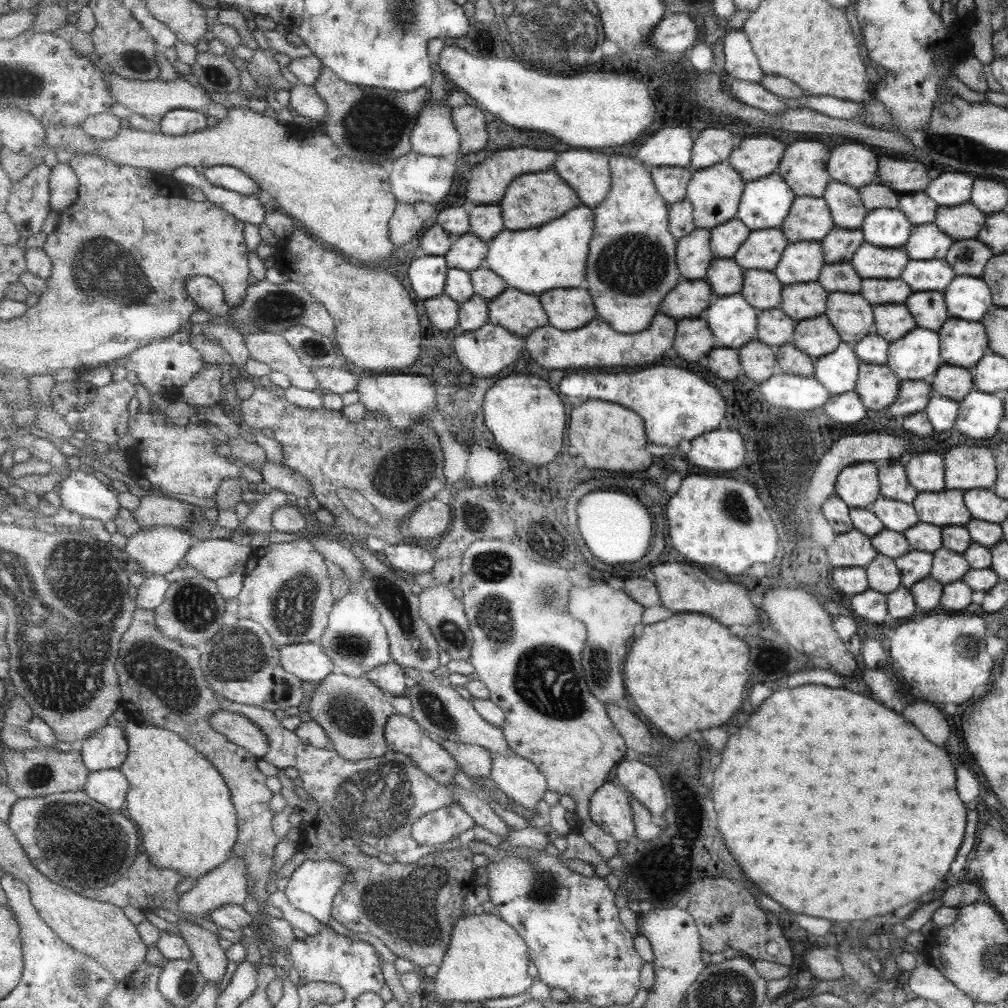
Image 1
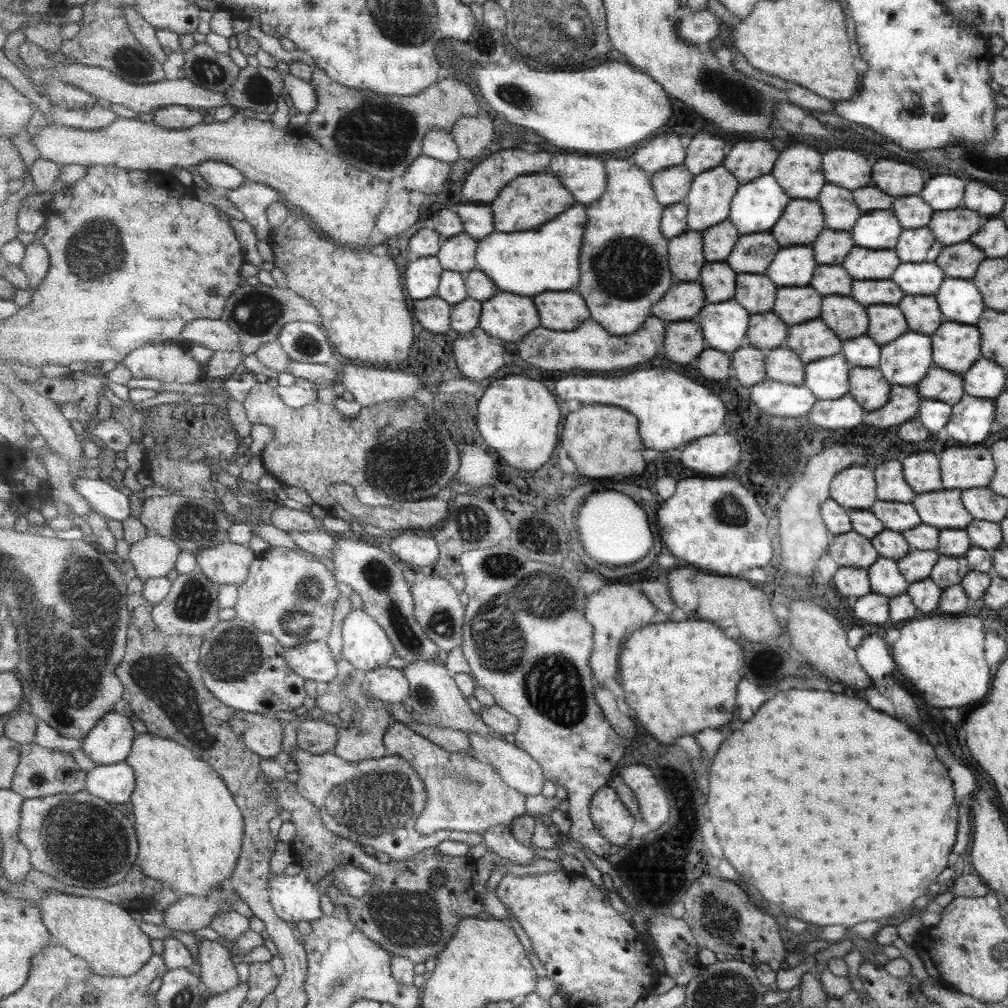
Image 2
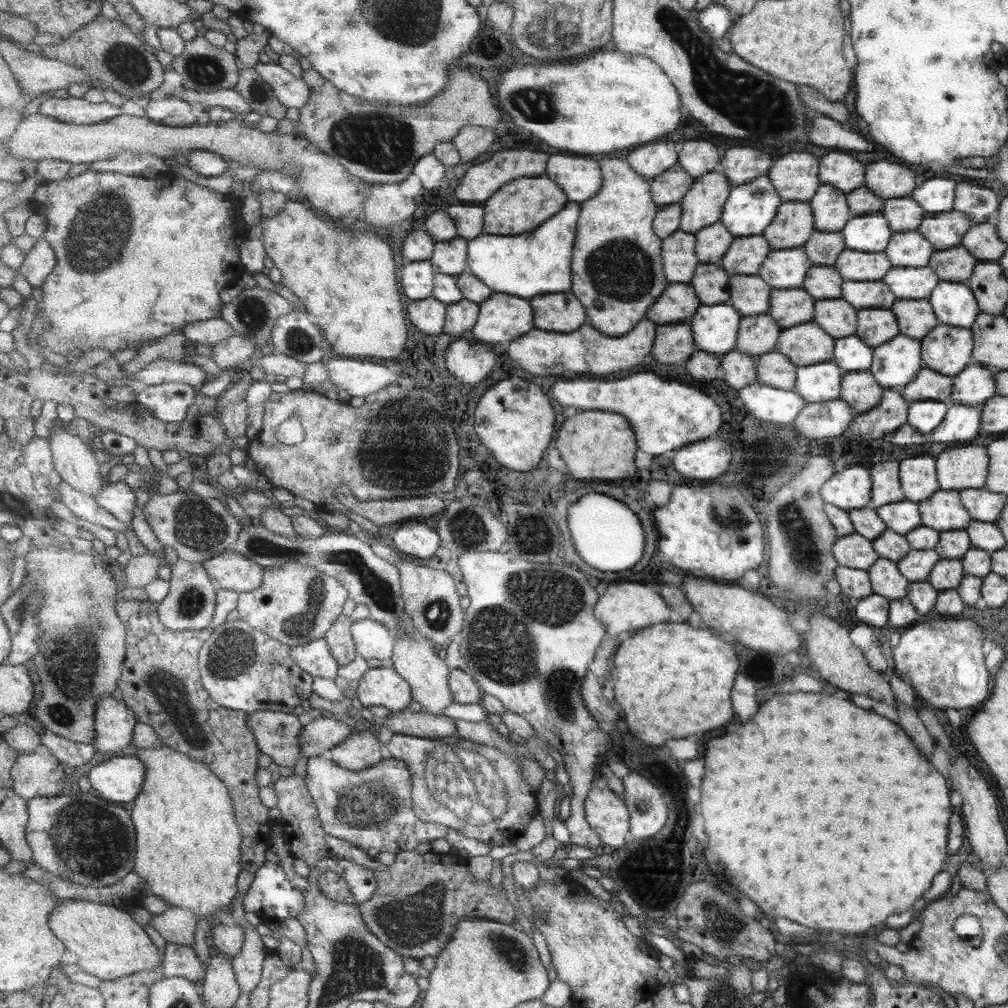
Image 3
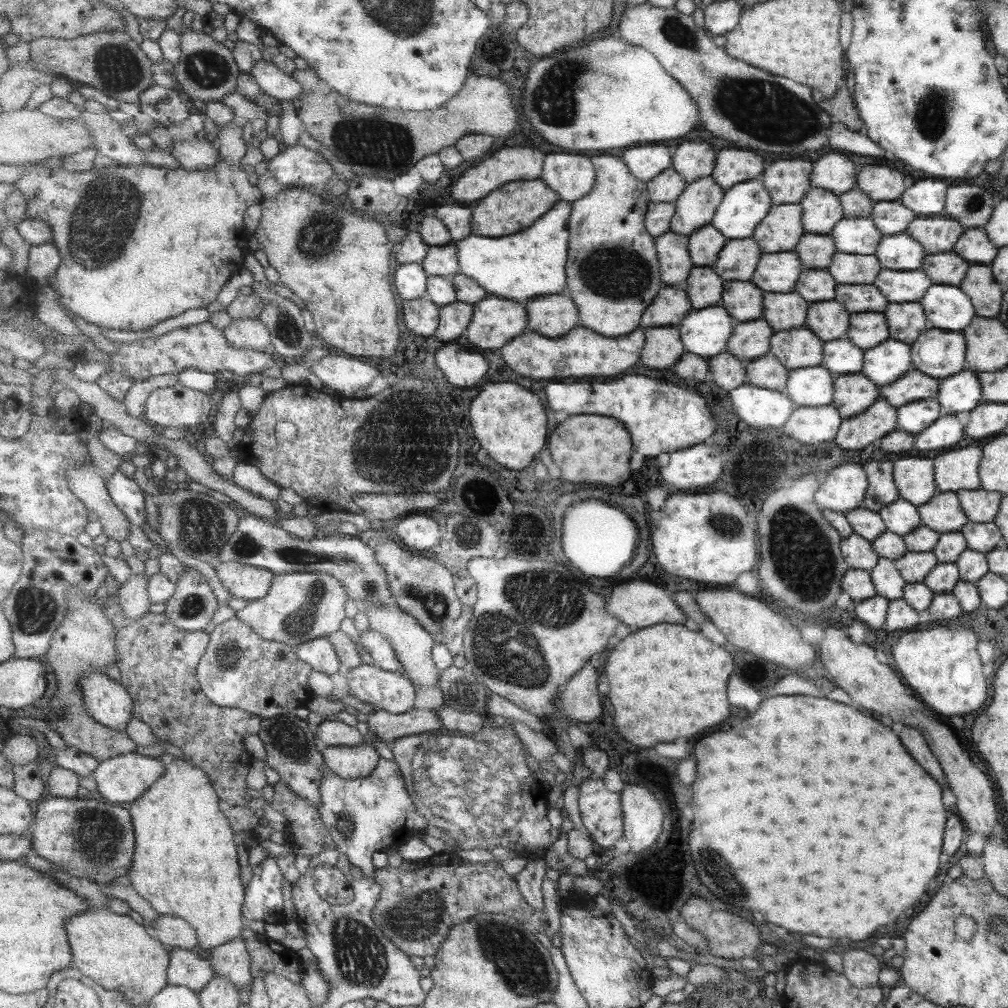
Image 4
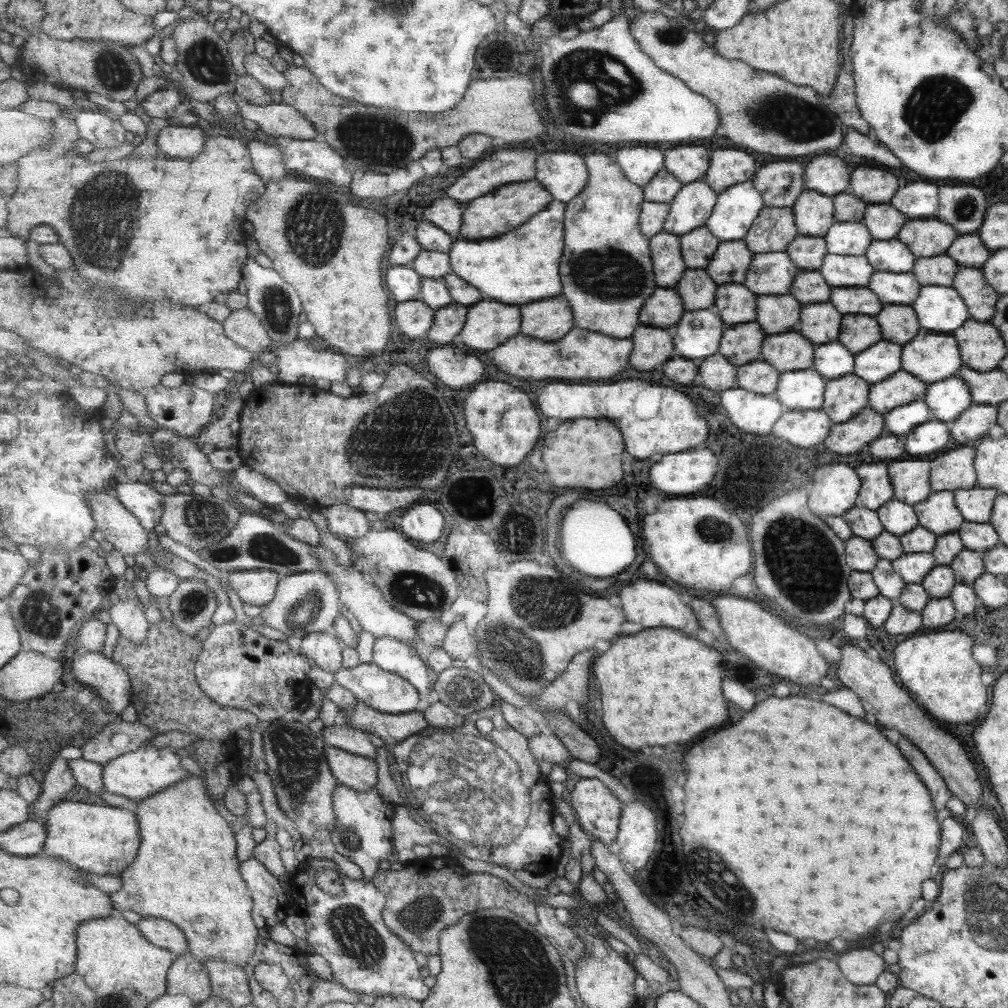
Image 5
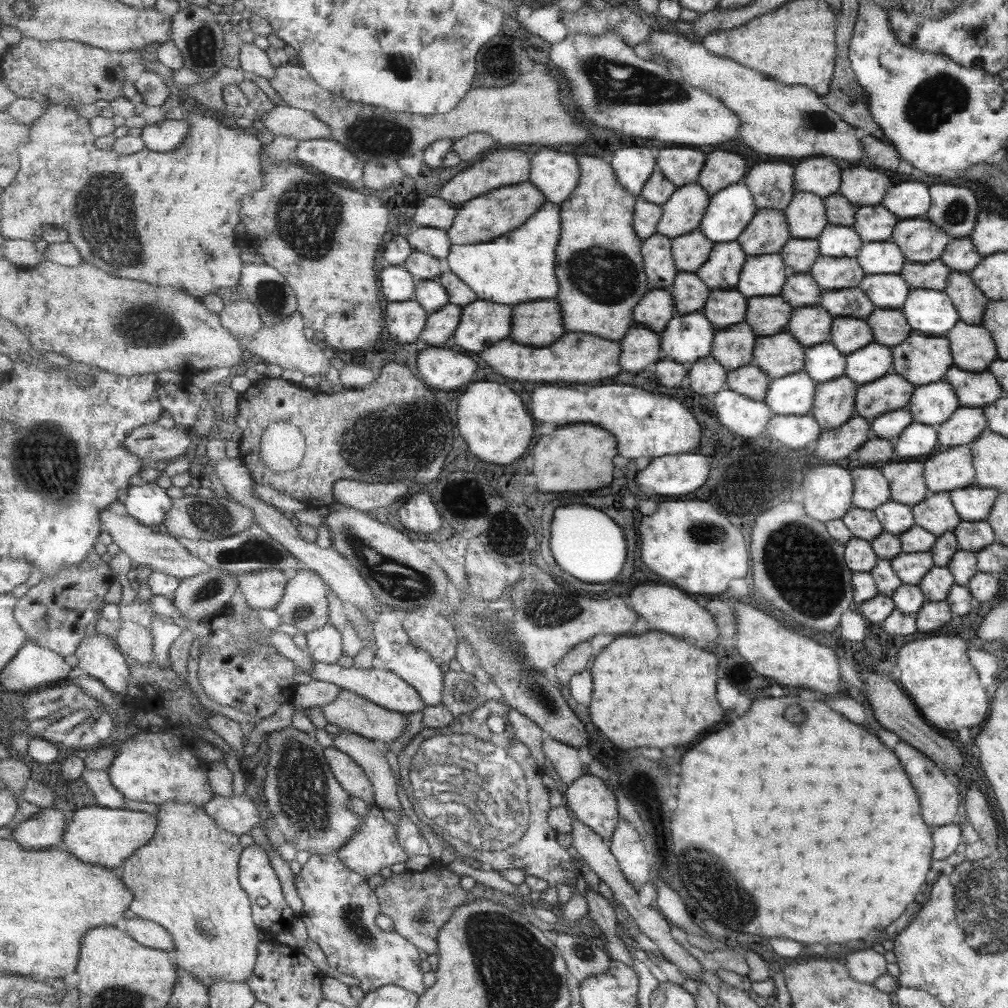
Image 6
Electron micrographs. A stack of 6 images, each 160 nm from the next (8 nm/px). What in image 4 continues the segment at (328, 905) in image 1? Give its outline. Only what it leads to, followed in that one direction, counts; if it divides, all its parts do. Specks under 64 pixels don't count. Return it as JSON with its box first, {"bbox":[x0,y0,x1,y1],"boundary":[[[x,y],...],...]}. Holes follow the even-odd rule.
{"bbox":[242,857,288,924],"boundary":[[[267,857],[253,871],[254,875],[246,882],[246,902],[242,910],[245,919],[264,924],[285,924],[288,919],[283,887],[287,881],[278,859]]]}

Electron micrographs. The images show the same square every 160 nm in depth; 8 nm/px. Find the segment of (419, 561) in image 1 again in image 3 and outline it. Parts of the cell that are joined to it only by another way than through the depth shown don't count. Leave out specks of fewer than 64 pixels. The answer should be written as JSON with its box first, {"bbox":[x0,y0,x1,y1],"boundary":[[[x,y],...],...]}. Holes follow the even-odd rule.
{"bbox":[393,520,442,558],"boundary":[[[420,520],[404,524],[394,534],[393,541],[399,554],[404,557],[433,558],[440,549],[442,540],[436,526]]]}

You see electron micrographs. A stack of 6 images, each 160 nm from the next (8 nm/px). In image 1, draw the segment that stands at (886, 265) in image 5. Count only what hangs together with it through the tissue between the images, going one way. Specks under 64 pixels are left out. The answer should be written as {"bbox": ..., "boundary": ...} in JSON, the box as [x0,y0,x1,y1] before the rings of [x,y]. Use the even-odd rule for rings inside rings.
{"bbox":[903,223,953,260],"boundary":[[[935,223],[914,225],[910,238],[903,245],[910,260],[943,259],[953,244],[950,235],[938,229]]]}

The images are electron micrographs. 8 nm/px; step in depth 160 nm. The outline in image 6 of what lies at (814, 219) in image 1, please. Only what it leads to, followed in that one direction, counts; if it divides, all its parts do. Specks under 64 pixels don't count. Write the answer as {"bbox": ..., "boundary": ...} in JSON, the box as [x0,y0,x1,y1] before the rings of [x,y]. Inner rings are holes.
{"bbox":[739,209,790,256],"boundary":[[[757,209],[739,237],[739,246],[749,256],[778,253],[790,238],[782,210]]]}

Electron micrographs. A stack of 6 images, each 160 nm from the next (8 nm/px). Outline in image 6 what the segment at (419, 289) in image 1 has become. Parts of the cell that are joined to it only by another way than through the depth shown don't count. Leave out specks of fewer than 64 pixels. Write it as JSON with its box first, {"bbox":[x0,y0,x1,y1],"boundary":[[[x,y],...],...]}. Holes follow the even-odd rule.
{"bbox":[380,264,418,302],"boundary":[[[404,264],[384,266],[380,273],[380,285],[383,286],[383,294],[387,302],[416,300],[418,280]]]}

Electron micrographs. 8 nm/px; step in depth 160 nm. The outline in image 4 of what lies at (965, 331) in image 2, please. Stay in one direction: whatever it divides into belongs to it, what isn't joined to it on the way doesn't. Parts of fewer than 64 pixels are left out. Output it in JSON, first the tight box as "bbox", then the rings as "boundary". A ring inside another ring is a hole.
{"bbox":[909,326,966,378],"boundary":[[[928,326],[909,345],[913,368],[931,378],[951,377],[965,368],[966,338],[960,331]]]}

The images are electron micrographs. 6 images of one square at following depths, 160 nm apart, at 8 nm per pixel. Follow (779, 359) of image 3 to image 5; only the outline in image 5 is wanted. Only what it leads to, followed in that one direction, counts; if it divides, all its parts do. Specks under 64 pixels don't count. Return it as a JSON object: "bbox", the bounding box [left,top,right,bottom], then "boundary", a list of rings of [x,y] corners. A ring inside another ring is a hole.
{"bbox":[737,360,781,395],"boundary":[[[763,360],[738,366],[737,386],[755,394],[773,395],[781,373]]]}

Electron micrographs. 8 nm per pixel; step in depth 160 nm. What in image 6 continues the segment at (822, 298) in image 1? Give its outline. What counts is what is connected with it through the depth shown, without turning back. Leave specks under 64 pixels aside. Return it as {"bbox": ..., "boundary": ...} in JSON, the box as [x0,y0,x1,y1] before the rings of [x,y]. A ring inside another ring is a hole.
{"bbox":[746,295,790,337],"boundary":[[[779,295],[746,299],[746,323],[760,337],[784,332],[790,321],[790,303]]]}

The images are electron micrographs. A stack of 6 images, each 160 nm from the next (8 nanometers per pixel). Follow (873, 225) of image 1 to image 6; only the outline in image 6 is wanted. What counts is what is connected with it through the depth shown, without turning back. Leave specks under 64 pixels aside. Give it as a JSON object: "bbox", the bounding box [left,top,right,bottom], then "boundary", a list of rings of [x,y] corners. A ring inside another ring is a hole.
{"bbox":[816,224,863,258],"boundary":[[[828,224],[816,238],[819,254],[831,258],[855,257],[863,242],[850,226]]]}

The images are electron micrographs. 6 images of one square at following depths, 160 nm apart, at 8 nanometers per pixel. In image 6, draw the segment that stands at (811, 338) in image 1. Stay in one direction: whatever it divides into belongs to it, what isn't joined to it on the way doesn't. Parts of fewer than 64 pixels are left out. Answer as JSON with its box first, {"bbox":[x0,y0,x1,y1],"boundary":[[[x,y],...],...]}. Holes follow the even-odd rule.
{"bbox":[754,332,805,379],"boundary":[[[787,332],[759,337],[754,355],[758,367],[771,379],[798,373],[805,369],[805,347]]]}

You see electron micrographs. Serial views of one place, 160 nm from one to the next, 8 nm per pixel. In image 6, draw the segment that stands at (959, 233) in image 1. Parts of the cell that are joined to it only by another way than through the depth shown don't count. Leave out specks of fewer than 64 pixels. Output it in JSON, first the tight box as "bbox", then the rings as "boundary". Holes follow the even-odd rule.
{"bbox":[889,219,951,263],"boundary":[[[926,219],[899,220],[889,240],[896,243],[905,259],[912,263],[928,263],[945,252],[951,236]]]}

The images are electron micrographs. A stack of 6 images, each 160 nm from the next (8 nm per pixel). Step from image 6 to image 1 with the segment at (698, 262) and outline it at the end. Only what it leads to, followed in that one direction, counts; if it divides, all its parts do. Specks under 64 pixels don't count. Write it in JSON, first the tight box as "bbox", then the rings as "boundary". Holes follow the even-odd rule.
{"bbox":[711,218,750,259],"boundary":[[[738,218],[717,226],[711,231],[711,246],[717,259],[733,259],[750,234],[749,228]]]}

